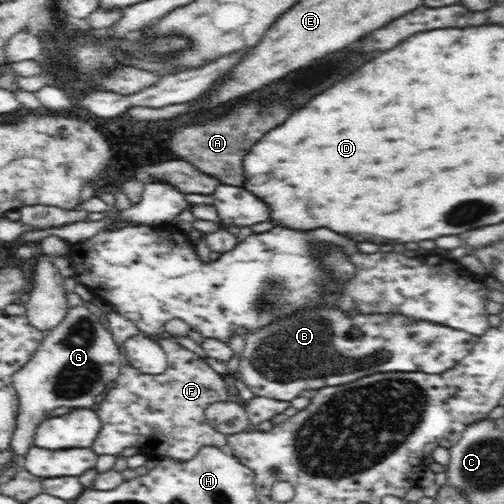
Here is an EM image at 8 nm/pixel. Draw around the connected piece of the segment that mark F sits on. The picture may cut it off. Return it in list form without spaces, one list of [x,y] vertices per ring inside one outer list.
[[[115,311],[103,315],[110,322],[111,335],[123,359],[117,380],[110,385],[103,401],[98,403],[96,413],[101,421],[101,429],[92,441],[91,449],[97,455],[114,454],[115,456],[118,452],[122,452],[122,448],[140,446],[154,456],[172,456],[172,458],[184,458],[184,460],[190,460],[204,445],[216,445],[224,449],[225,434],[212,428],[205,417],[205,410],[209,404],[228,400],[228,392],[226,392],[226,386],[222,382],[220,373],[214,371],[202,357],[196,355],[192,350],[180,345],[174,339],[162,337],[158,340],[158,344],[167,356],[165,371],[162,374],[142,374],[124,358],[125,350],[123,349],[127,342],[132,341],[133,335],[139,336],[138,327]]]

